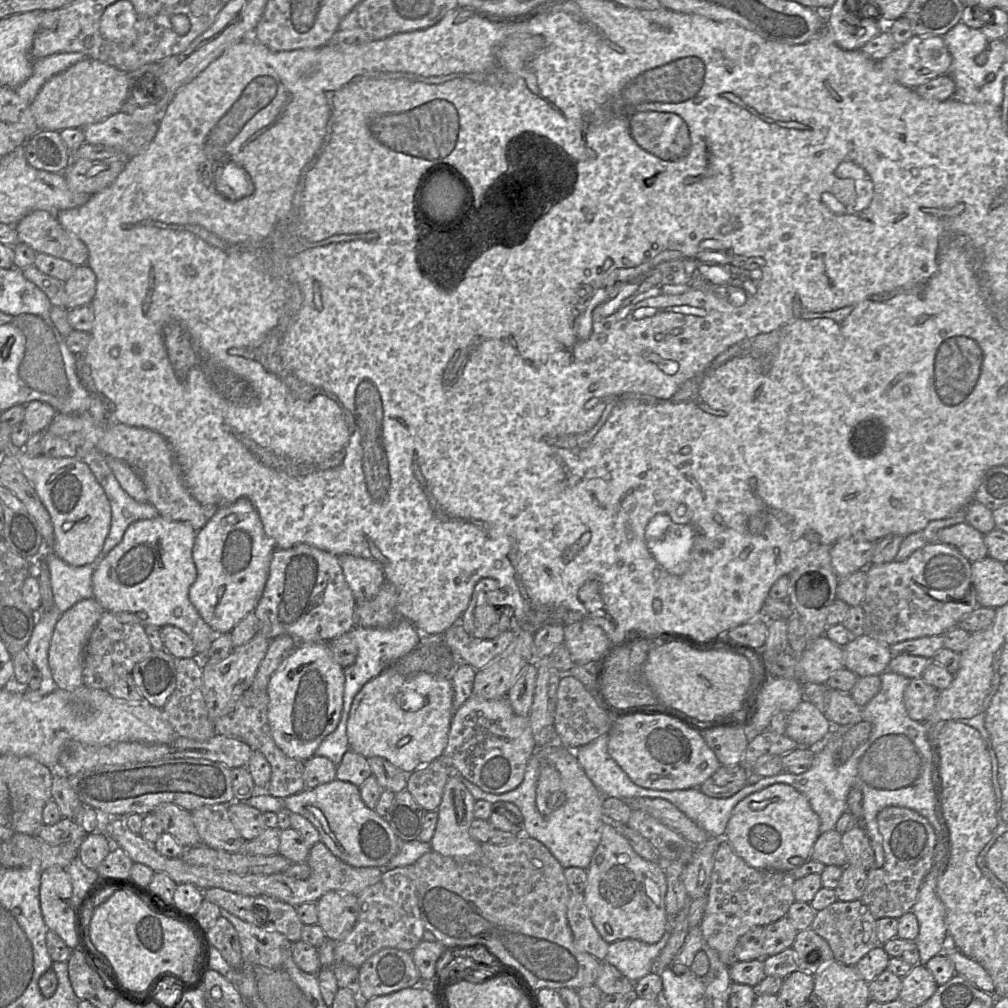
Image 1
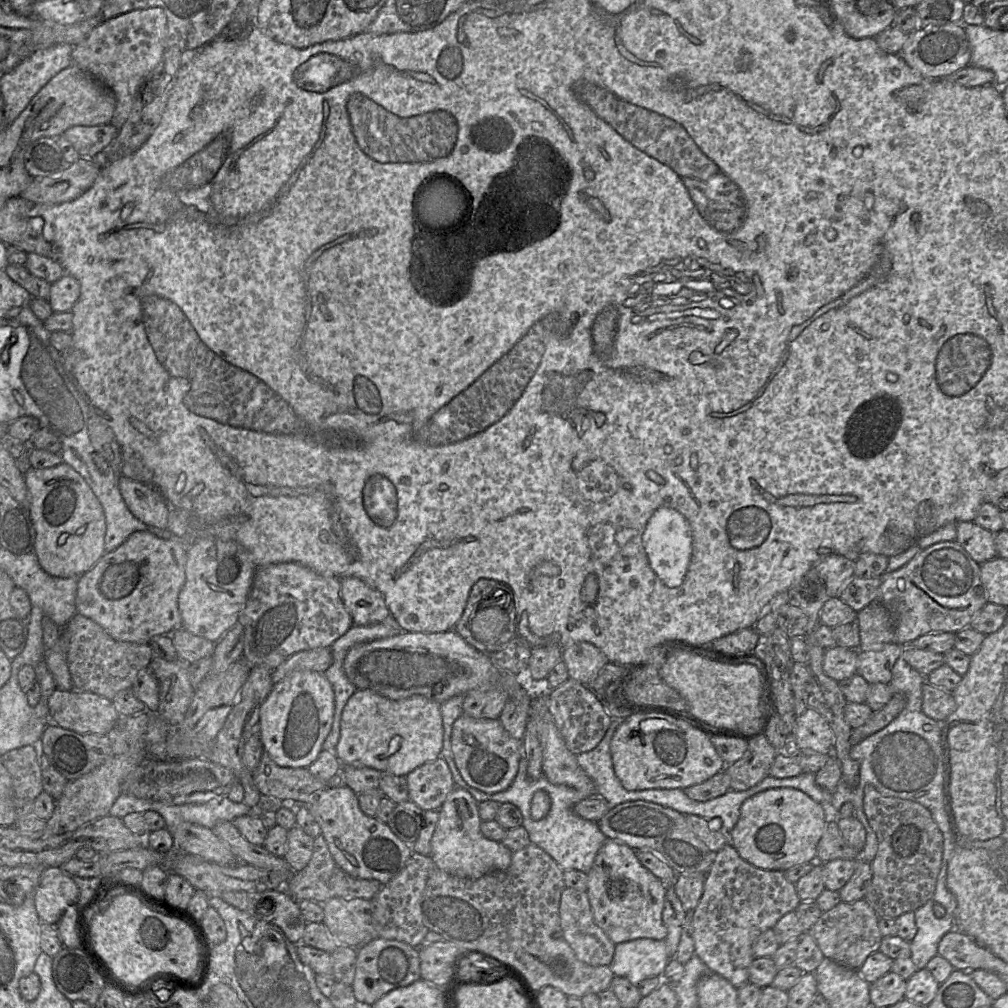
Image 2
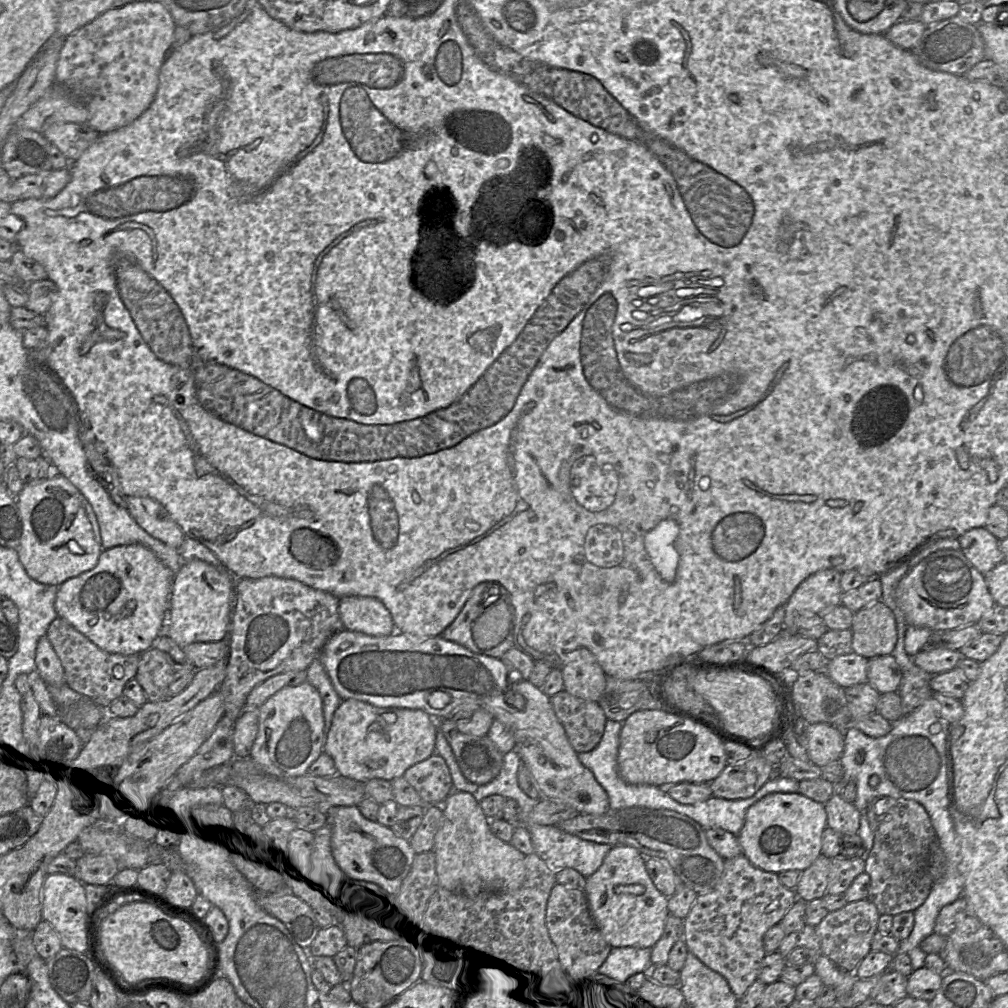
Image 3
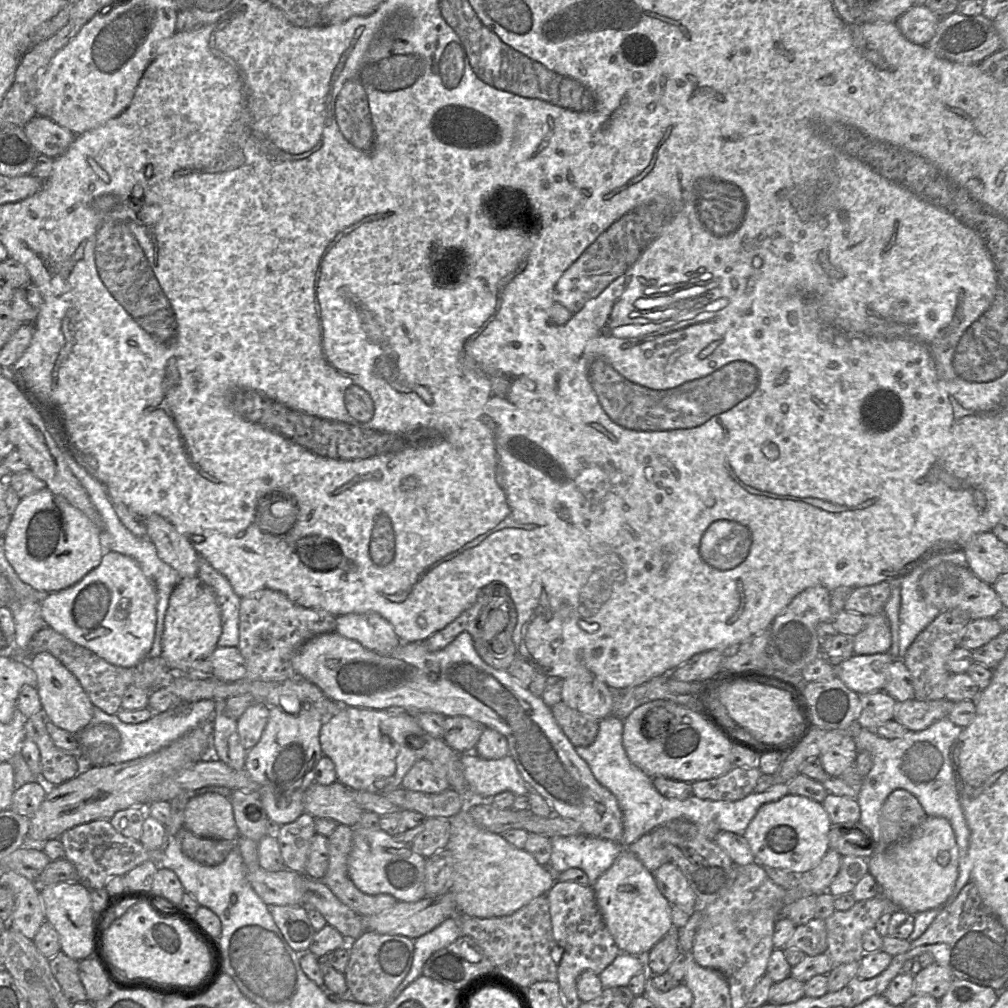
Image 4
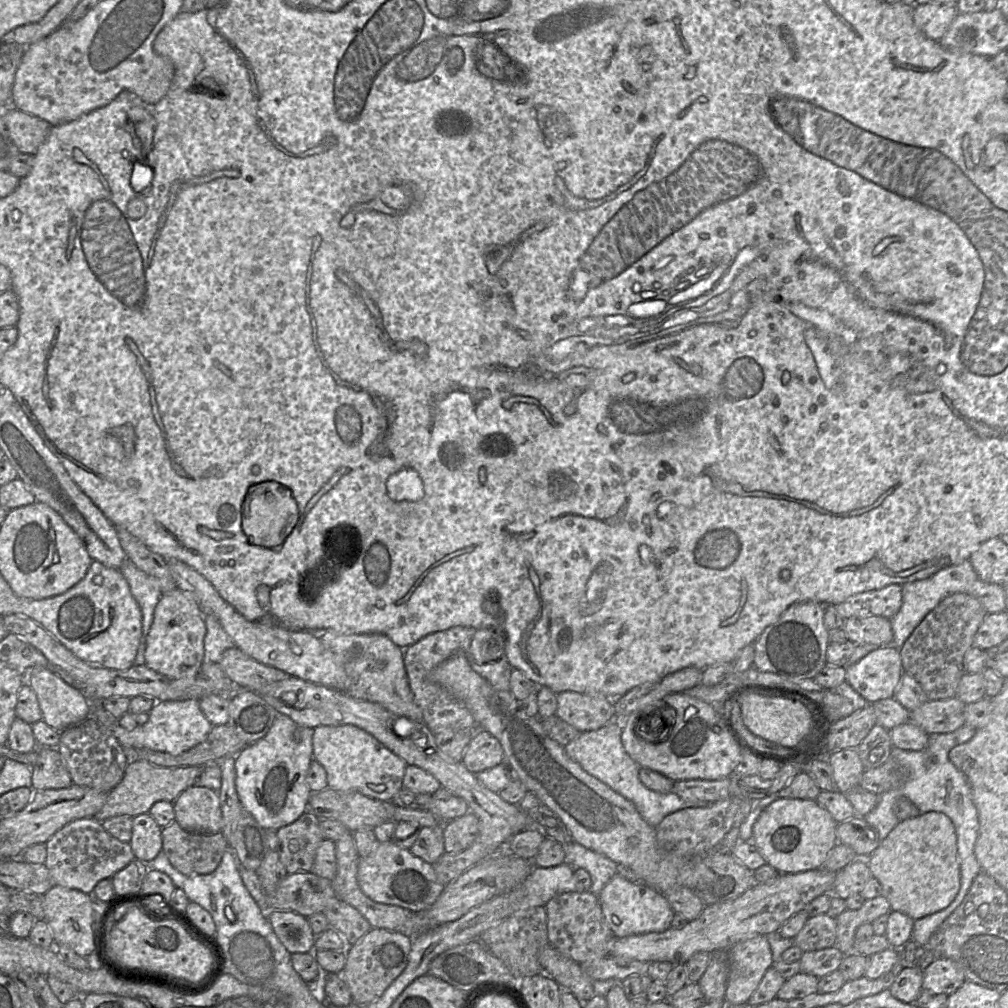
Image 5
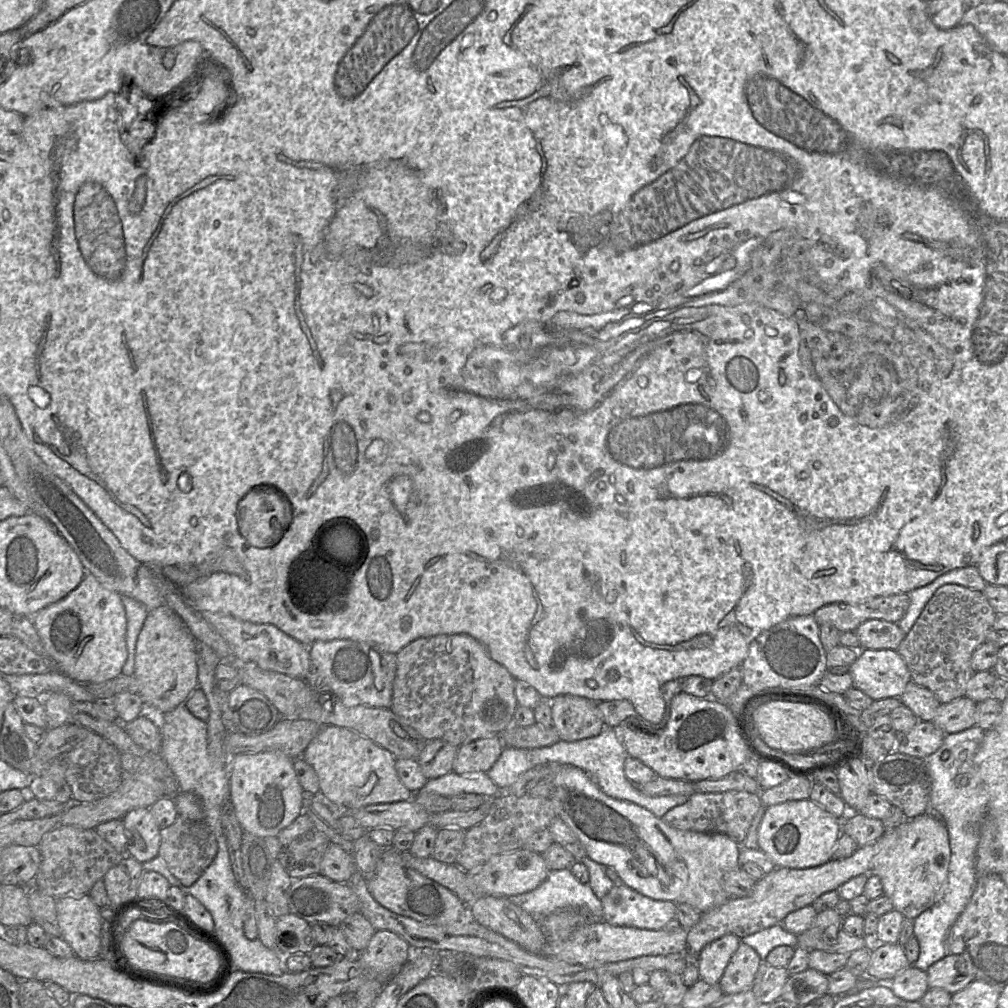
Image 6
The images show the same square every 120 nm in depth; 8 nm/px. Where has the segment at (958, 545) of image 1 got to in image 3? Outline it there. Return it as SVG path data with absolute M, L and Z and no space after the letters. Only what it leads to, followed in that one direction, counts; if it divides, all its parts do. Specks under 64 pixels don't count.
M984 527L965 532L958 541L964 556L983 575L1004 561L999 541Z

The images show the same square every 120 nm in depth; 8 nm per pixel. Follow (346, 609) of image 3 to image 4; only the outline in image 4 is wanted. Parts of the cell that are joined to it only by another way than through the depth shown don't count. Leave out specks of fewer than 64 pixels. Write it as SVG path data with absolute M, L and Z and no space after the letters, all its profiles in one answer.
M375 612L338 616L335 632L380 655L393 653L403 643L392 625Z

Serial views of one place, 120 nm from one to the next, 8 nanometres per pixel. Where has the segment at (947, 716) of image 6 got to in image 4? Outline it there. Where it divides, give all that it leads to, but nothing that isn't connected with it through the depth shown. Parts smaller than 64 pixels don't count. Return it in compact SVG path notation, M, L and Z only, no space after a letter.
M947 699L933 701L906 700L896 701L894 720L909 731L922 731L933 723L947 718L953 702Z

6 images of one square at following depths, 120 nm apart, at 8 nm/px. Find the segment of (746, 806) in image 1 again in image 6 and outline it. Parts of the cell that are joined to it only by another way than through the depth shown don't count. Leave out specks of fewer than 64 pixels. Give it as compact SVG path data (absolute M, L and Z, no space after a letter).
M811 799L792 800L766 808L758 830L758 845L773 860L776 868L806 869L821 866L833 859L841 833L841 821L823 807Z

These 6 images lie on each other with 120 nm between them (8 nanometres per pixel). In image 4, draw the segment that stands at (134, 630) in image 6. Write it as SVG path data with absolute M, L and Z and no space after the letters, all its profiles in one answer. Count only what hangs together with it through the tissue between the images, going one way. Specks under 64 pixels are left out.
M49 422L49 433L57 442L61 453L64 457L66 464L73 473L73 475L79 480L80 484L83 486L87 492L92 504L95 506L96 510L101 516L103 533L104 533L104 543L105 549L118 552L120 554L129 556L133 558L142 569L144 575L149 579L149 581L154 585L157 592L157 622L155 637L151 650L148 653L149 657L161 656L162 646L161 639L164 631L165 615L169 605L170 596L180 581L180 576L177 571L172 568L169 564L164 562L157 553L156 546L149 538L140 538L132 534L119 520L116 512L114 511L112 501L110 500L107 491L103 484L101 484L96 478L90 475L85 468L79 465L73 458L70 451L62 444L62 436L58 427L50 424Z

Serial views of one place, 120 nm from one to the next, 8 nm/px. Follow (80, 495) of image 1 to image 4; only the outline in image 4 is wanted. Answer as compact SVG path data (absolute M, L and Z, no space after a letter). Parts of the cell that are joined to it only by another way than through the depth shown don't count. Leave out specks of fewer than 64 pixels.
M46 487L20 500L2 539L5 556L19 578L48 594L80 581L101 563L106 550L103 531L64 497Z

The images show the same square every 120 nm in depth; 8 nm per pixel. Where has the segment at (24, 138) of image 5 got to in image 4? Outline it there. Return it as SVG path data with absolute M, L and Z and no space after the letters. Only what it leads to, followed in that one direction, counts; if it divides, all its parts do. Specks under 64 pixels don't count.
M40 115L32 118L23 126L23 129L40 155L54 159L65 153L76 137L70 130Z

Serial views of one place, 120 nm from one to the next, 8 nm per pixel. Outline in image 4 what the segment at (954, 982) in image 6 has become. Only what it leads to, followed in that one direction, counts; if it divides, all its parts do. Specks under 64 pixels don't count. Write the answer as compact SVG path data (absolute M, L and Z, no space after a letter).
M933 963L914 976L913 994L924 994L940 999L949 989L953 976L945 967Z

